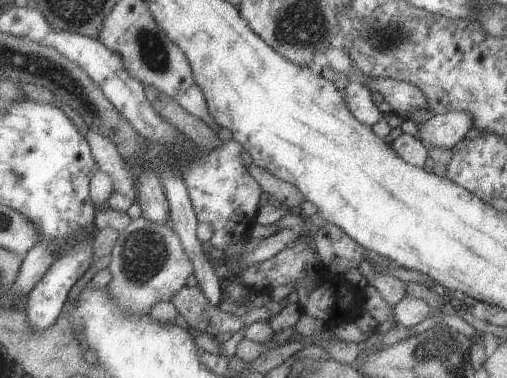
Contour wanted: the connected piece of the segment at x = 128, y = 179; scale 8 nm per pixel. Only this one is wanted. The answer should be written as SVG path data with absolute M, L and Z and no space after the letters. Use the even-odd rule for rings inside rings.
M87 130L85 140L91 146L91 156L99 164L99 172L105 172L113 178L113 192L107 198L107 202L97 210L101 210L101 212L105 212L105 210L127 212L129 206L137 198L135 174L133 174L135 170L121 158L119 148L111 138L97 134L93 130Z

